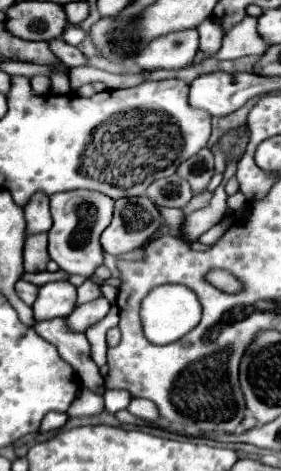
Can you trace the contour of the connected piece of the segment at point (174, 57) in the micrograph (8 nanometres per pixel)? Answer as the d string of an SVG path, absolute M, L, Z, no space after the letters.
M182 31L182 33L170 33L166 37L154 39L134 61L146 69L182 69L188 67L198 51L198 31Z

